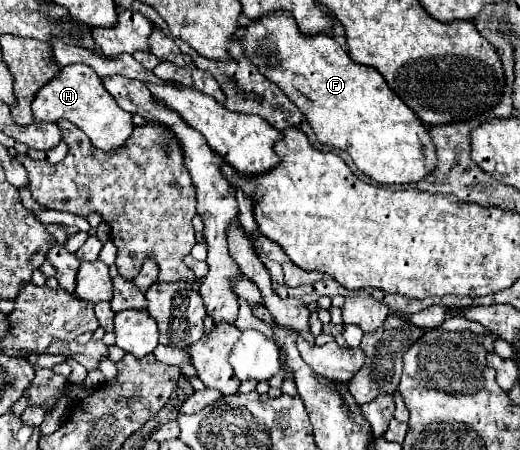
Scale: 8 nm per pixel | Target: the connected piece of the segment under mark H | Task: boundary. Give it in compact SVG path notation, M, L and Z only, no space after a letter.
M71 64L59 70L57 78L49 80L37 94L31 104L33 116L37 120L57 122L57 118L65 118L73 122L77 128L81 128L93 146L101 150L115 150L117 146L125 144L133 130L131 114L121 110L113 98L109 98L109 92L101 86L99 76L95 70L89 70L85 64Z

